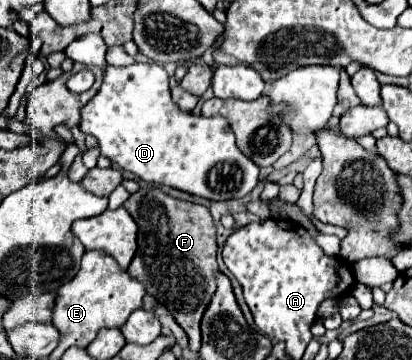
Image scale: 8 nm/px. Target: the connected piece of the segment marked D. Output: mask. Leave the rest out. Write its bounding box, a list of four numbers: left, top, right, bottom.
[65,34,259,200]

